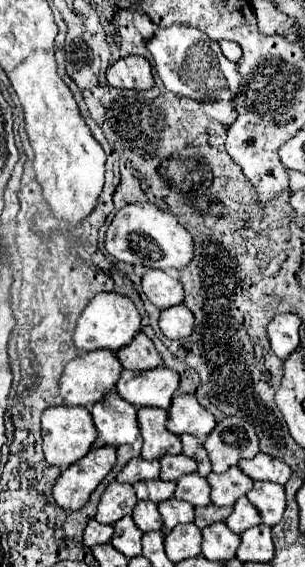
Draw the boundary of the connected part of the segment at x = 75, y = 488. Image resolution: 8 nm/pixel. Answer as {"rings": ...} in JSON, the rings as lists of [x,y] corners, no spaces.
{"rings":[[[115,447],[91,449],[83,459],[65,469],[53,487],[57,505],[63,505],[71,511],[81,509],[89,501],[89,495],[95,491],[95,487],[113,469],[117,459],[115,451]]]}

